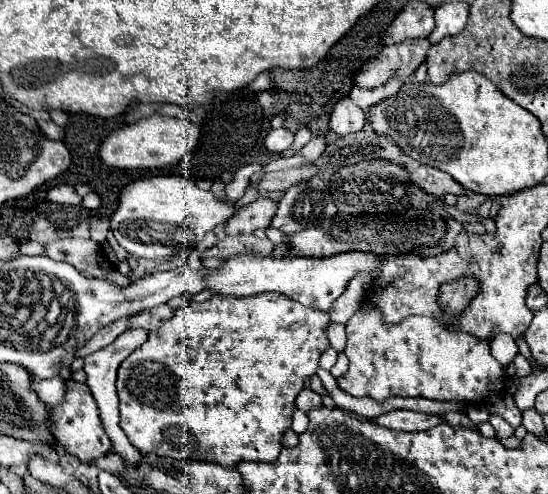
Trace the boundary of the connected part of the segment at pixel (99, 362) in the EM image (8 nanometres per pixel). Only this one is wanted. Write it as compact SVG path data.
M129 329L125 333L121 333L111 345L91 353L85 357L85 373L87 373L87 385L95 397L95 403L99 407L99 415L101 415L101 423L103 423L103 429L105 433L109 435L113 447L111 447L111 453L117 453L123 463L127 467L139 467L143 455L139 455L139 451L127 441L127 437L123 435L121 427L119 427L119 397L117 397L117 387L115 387L115 381L117 381L117 369L121 365L121 361L133 353L137 347L141 347L141 343L147 339L147 331L145 329Z

